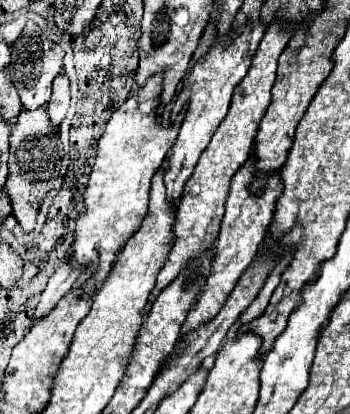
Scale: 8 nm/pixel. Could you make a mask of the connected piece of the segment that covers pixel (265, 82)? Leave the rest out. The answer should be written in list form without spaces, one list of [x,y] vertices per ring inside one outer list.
[[[277,21],[265,31],[265,37],[259,43],[259,49],[253,57],[253,63],[245,75],[245,79],[237,85],[235,93],[233,93],[233,101],[229,107],[227,117],[221,121],[221,125],[217,127],[209,147],[203,151],[193,177],[187,181],[181,203],[177,205],[177,219],[175,219],[175,227],[173,227],[173,235],[175,235],[175,243],[165,259],[165,265],[161,267],[159,275],[157,275],[157,287],[153,289],[153,295],[149,299],[149,309],[153,305],[153,299],[157,299],[157,295],[169,287],[169,283],[173,283],[173,279],[177,279],[177,273],[185,269],[185,265],[197,257],[201,257],[201,253],[205,253],[217,239],[219,235],[219,223],[223,219],[223,211],[225,211],[225,199],[229,195],[229,183],[233,179],[233,175],[237,173],[237,169],[251,157],[251,147],[255,141],[255,133],[261,121],[261,115],[265,113],[265,109],[269,107],[271,101],[271,87],[275,83],[275,71],[277,71],[277,59],[283,53],[283,49],[287,47],[291,39],[289,31],[281,31],[281,25],[277,25]]]

